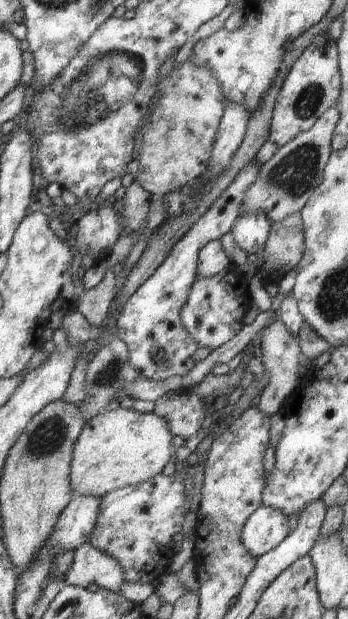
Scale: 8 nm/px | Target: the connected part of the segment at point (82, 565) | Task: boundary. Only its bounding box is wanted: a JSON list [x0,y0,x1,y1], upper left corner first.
[63,542,124,592]

